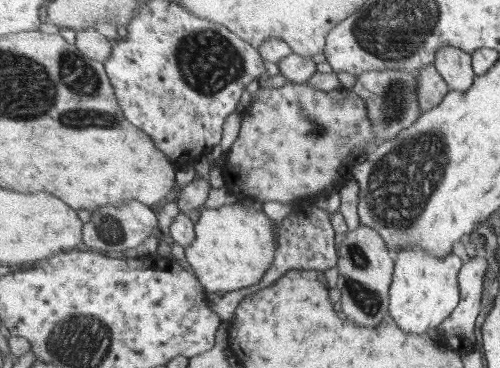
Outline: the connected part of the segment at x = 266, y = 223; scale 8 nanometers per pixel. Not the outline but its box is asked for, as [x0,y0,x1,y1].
[184,202,278,295]

